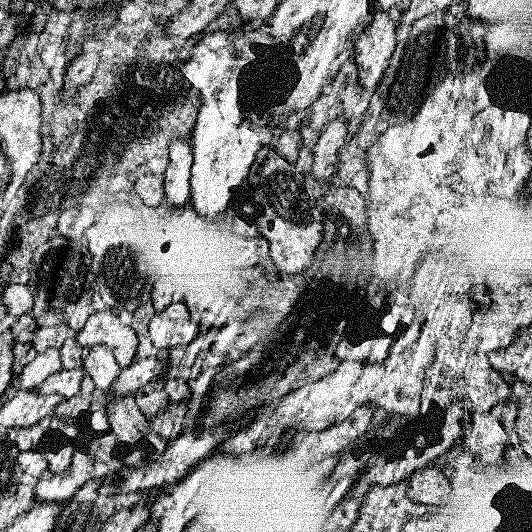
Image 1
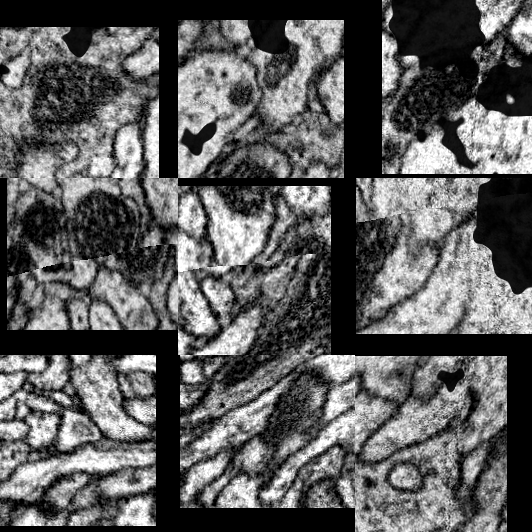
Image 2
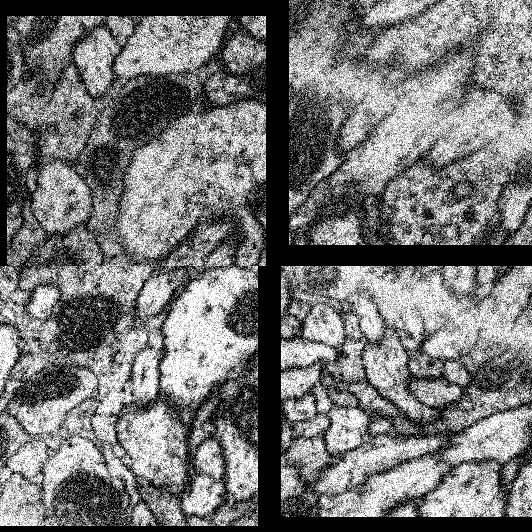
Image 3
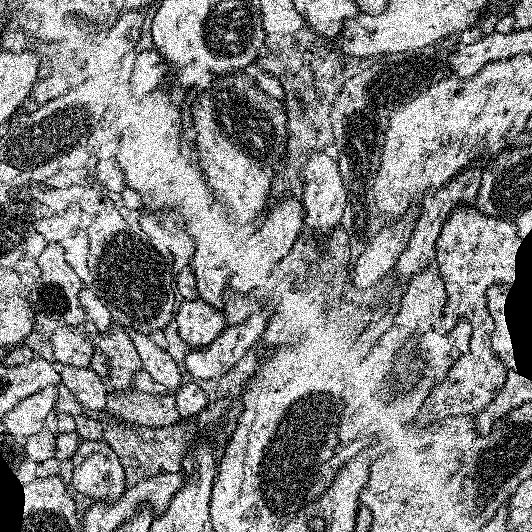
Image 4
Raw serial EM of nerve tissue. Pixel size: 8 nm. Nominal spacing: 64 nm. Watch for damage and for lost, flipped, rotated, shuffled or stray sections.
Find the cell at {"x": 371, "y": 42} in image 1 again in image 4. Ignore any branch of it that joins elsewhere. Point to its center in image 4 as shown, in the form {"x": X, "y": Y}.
{"x": 323, "y": 2}

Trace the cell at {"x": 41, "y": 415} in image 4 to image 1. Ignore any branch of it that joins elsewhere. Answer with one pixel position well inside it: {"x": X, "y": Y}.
{"x": 26, "y": 410}

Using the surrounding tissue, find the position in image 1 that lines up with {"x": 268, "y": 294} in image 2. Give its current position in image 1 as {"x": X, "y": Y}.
{"x": 290, "y": 287}

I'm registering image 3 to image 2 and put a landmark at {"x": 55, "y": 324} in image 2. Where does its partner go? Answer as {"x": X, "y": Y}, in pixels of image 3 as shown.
{"x": 327, "y": 331}

